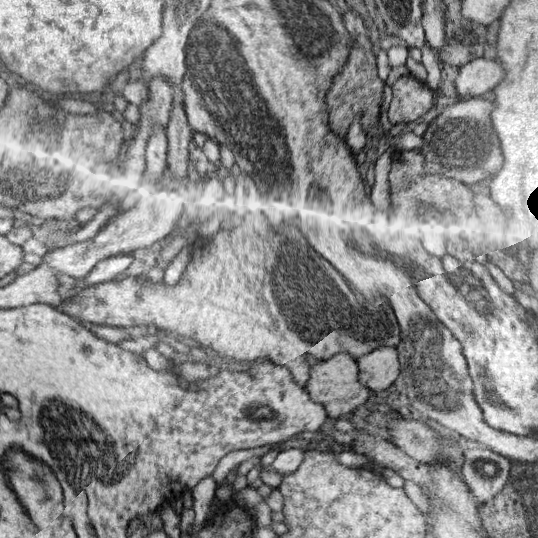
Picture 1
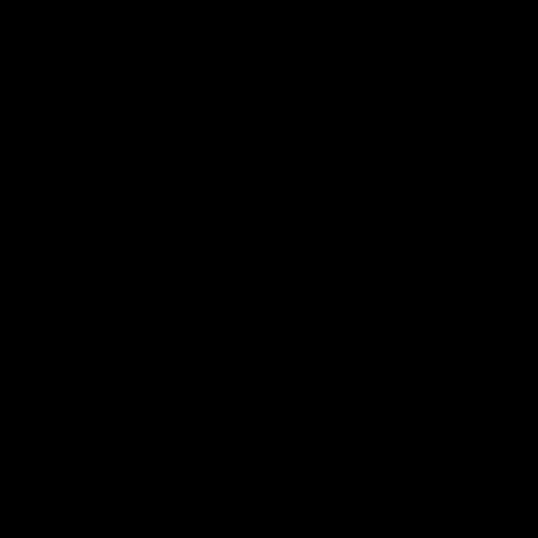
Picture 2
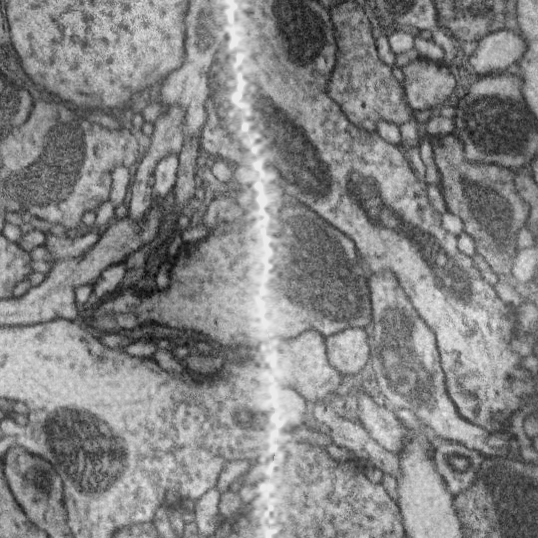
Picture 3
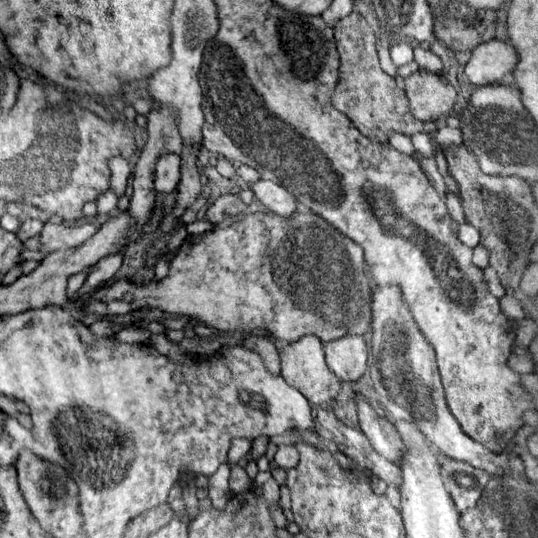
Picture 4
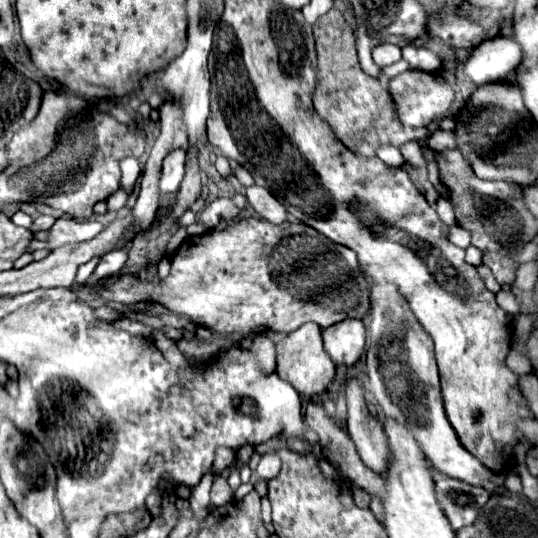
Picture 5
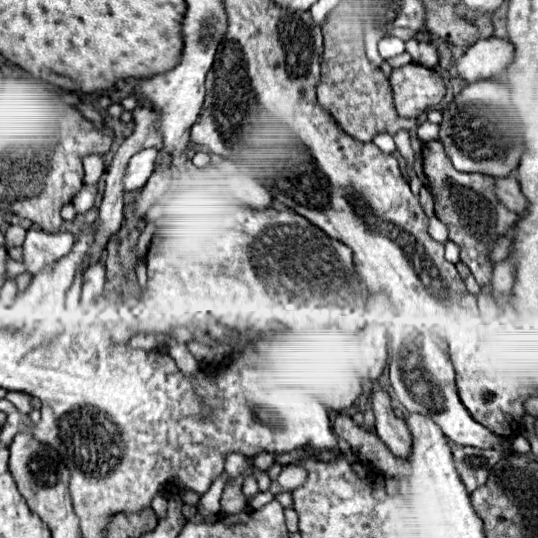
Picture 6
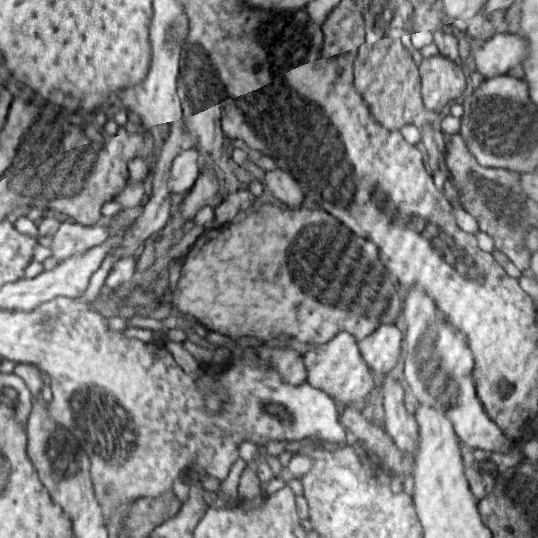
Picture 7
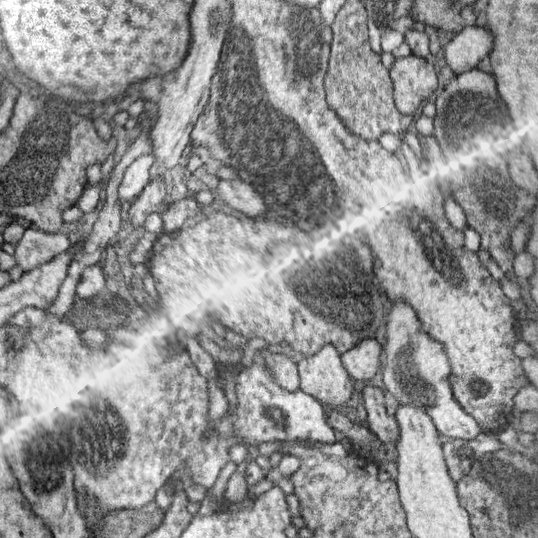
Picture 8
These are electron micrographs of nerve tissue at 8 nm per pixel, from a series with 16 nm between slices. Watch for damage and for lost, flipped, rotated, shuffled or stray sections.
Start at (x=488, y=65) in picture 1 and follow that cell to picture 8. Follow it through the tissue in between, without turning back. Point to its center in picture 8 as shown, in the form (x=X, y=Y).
(x=471, y=46)

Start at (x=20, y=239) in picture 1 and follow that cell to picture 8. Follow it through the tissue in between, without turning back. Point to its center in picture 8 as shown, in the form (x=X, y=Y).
(x=14, y=232)

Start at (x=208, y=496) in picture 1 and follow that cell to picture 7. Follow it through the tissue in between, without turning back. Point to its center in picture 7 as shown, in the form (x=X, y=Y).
(x=230, y=487)

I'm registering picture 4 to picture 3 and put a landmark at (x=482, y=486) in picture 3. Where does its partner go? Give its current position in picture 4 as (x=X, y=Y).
(x=489, y=506)

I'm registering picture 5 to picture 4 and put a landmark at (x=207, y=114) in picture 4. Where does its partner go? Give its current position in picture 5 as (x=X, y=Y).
(x=211, y=102)

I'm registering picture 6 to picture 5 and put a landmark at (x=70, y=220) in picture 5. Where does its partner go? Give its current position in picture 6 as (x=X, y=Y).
(x=40, y=231)

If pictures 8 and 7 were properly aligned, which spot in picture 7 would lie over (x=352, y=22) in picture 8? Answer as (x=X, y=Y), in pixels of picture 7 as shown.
(x=348, y=24)

